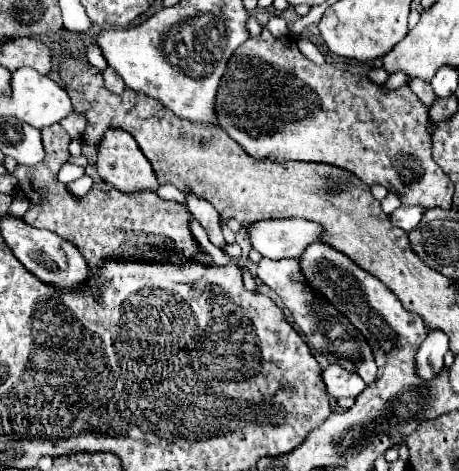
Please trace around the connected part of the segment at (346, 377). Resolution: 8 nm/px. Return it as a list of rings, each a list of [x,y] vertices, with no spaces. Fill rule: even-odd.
[[[330,364],[324,370],[324,382],[326,382],[328,394],[336,400],[342,398],[342,396],[356,398],[366,388],[364,380],[358,374],[352,374],[352,372],[348,372],[346,368],[342,368],[338,364]]]

